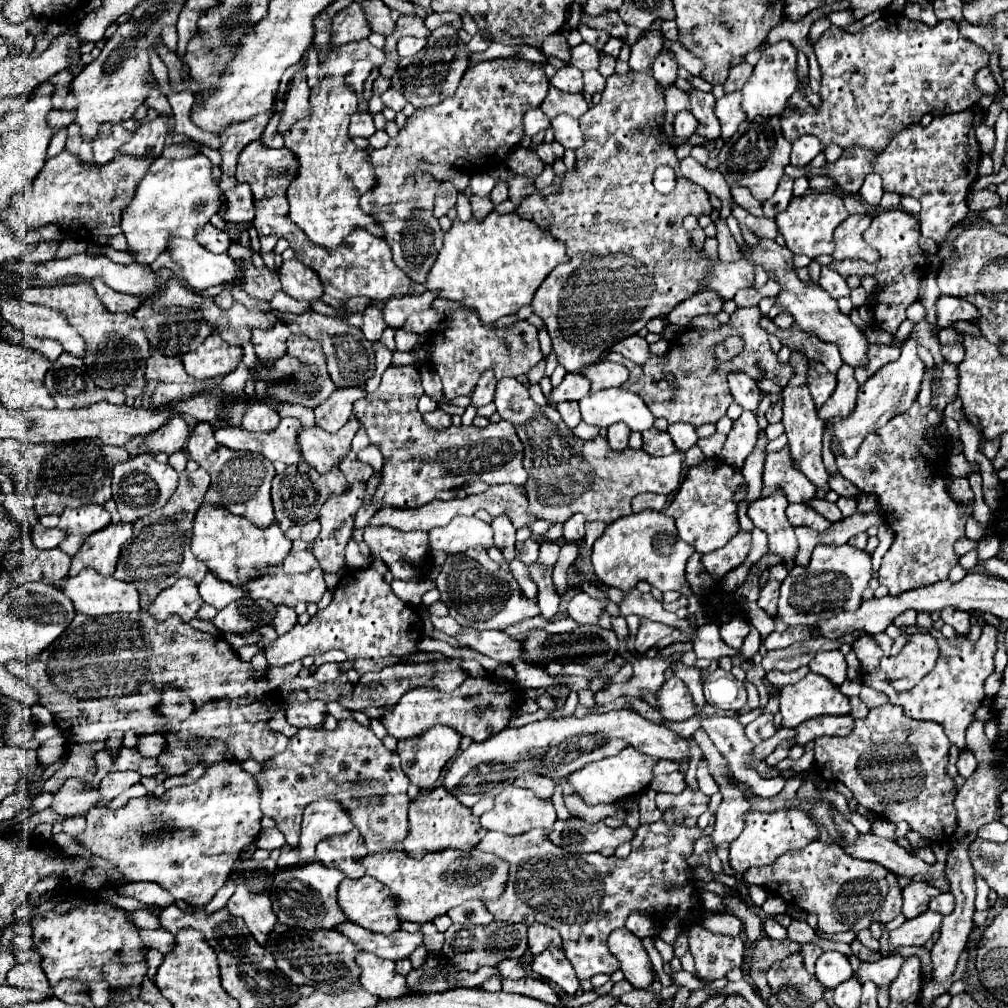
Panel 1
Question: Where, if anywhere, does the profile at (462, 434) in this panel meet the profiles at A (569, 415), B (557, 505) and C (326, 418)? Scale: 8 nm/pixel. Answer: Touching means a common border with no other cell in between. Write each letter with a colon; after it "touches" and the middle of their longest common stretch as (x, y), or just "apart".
A: apart
B: touches (522, 445)
C: touches (354, 402)

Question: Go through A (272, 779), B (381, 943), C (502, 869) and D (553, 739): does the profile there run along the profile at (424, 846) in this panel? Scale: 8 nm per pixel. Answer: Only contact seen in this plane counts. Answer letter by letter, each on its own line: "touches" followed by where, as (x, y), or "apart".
A: touches (409, 824)
B: apart
C: touches (436, 851)
D: touches (455, 796)

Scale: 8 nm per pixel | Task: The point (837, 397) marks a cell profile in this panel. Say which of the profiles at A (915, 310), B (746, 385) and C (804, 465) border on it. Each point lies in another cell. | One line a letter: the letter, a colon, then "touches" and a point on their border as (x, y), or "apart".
A: apart
B: apart
C: touches (818, 415)

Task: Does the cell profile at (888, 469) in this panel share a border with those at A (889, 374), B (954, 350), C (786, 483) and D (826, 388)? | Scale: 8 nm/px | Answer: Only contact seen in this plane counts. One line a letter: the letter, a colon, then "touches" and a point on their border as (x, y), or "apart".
A: touches (868, 434)
B: touches (951, 362)
C: apart
D: apart

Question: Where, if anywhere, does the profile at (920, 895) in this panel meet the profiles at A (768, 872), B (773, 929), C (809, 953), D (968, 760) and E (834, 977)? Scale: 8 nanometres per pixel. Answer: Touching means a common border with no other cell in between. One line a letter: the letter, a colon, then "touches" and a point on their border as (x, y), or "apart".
A: touches (902, 900)
B: apart
C: apart
D: apart
E: apart

